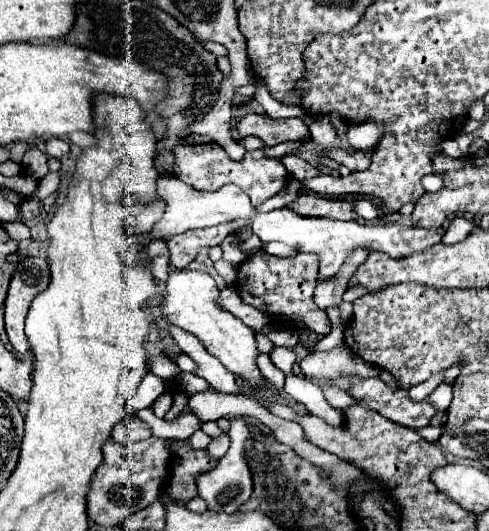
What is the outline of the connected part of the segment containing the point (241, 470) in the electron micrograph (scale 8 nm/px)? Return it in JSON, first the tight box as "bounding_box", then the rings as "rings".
{"bounding_box":[197,420,253,514],"rings":[[[231,420],[231,428],[229,428],[229,436],[231,436],[231,448],[229,452],[207,472],[197,476],[197,490],[199,496],[207,502],[209,510],[215,512],[227,512],[233,514],[243,502],[249,500],[251,490],[253,490],[253,482],[251,482],[251,472],[247,470],[247,462],[243,460],[243,446],[245,440],[249,438],[249,426],[245,424],[245,420]]]}

